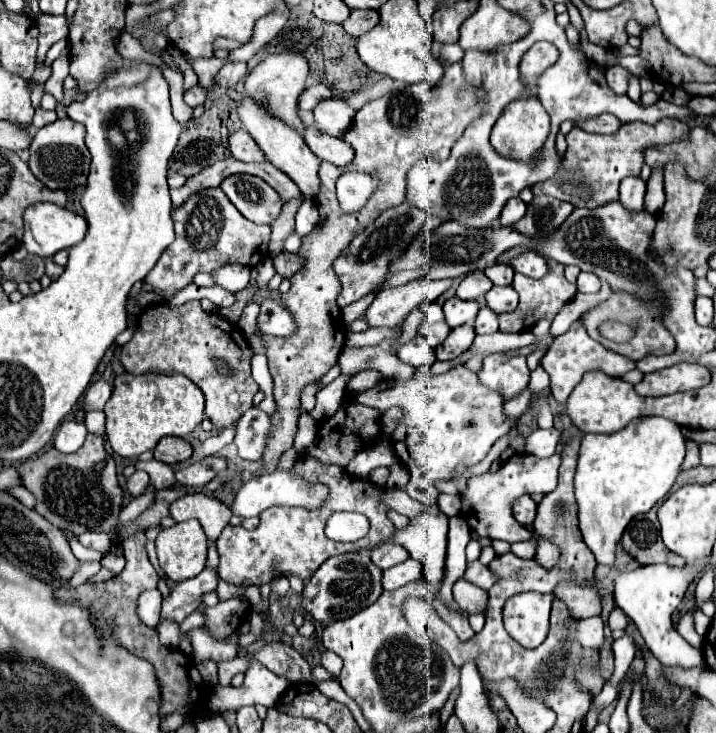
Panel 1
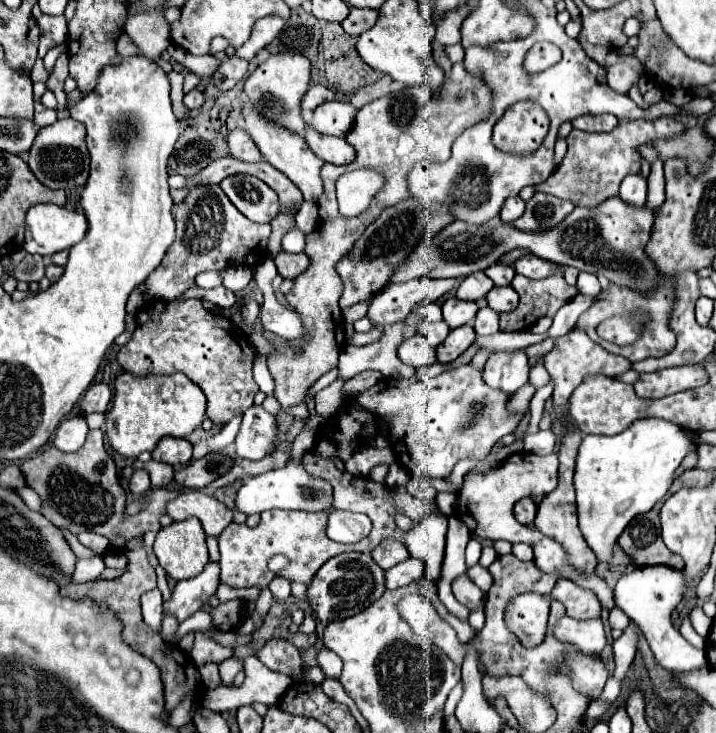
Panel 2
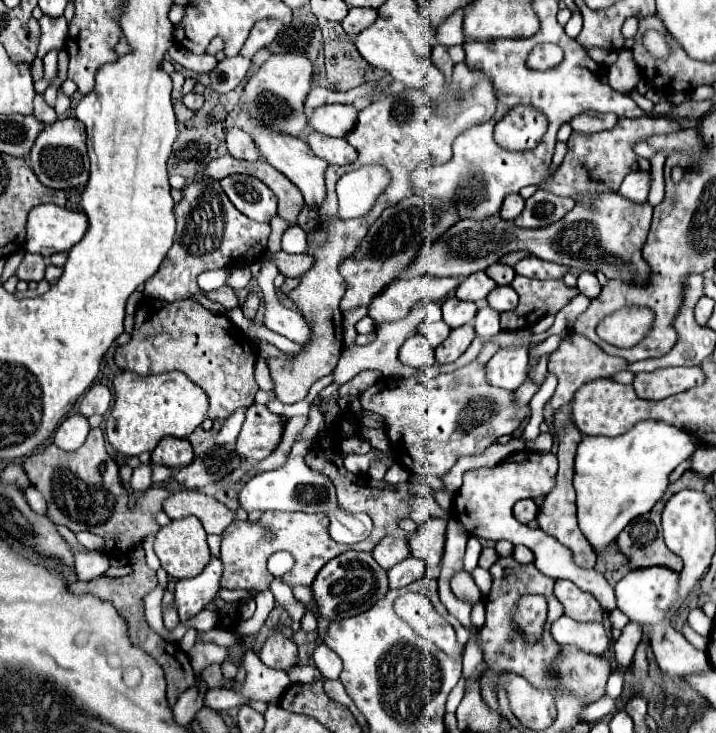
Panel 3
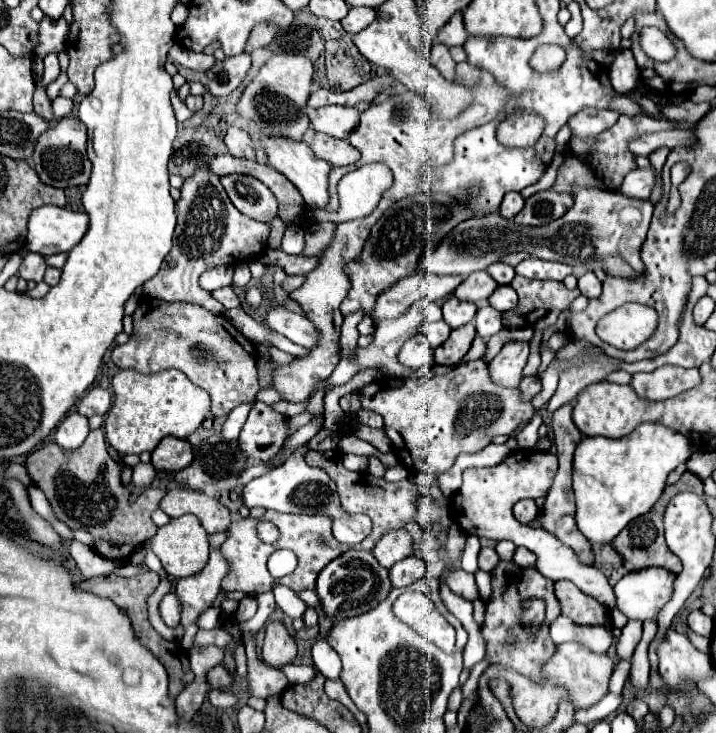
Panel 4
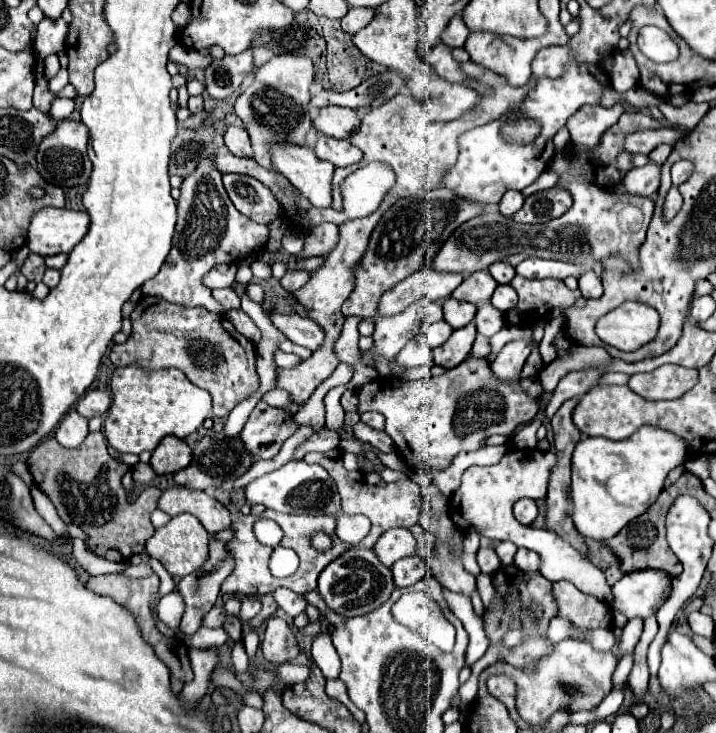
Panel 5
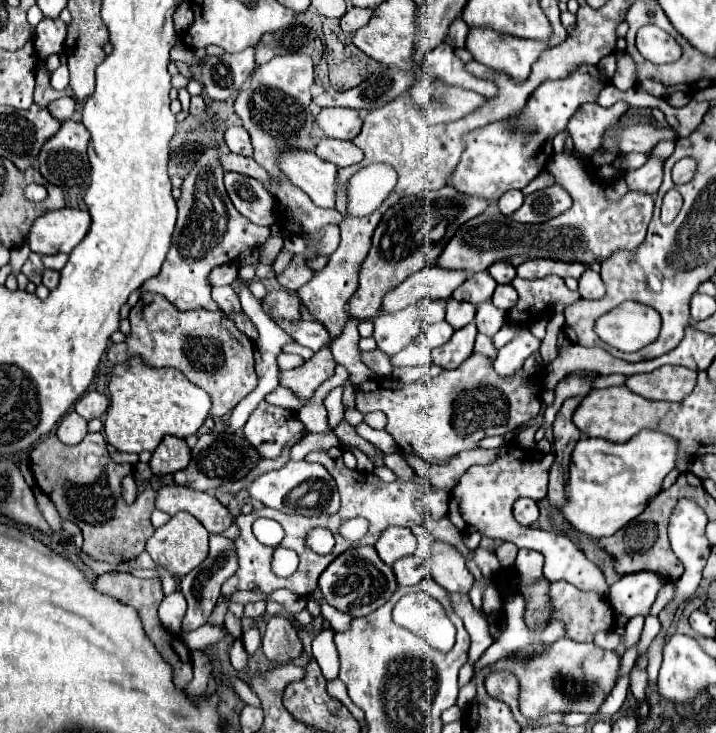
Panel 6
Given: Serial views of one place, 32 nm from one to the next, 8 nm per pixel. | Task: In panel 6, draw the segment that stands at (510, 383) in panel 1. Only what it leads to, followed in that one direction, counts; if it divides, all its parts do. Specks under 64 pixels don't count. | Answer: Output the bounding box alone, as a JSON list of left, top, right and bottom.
[492,326,540,376]

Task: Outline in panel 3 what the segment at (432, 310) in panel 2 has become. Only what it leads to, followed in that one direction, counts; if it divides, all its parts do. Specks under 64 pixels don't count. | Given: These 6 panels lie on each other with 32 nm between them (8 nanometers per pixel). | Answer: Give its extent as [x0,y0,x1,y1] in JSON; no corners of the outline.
[334,302,442,384]

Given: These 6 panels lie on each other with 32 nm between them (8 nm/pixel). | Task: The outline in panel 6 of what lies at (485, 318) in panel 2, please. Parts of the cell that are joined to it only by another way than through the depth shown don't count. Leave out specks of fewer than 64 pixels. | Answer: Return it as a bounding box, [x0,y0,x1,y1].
[474,302,506,336]

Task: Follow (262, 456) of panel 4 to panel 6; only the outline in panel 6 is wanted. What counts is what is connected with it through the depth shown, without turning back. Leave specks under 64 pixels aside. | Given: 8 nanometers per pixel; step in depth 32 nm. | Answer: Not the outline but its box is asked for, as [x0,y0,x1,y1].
[244,402,302,458]

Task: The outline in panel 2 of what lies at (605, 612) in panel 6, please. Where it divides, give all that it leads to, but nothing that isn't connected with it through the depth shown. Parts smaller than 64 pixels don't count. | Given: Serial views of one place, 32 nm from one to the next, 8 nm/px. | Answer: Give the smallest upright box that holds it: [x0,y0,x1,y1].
[554,580,600,620]

